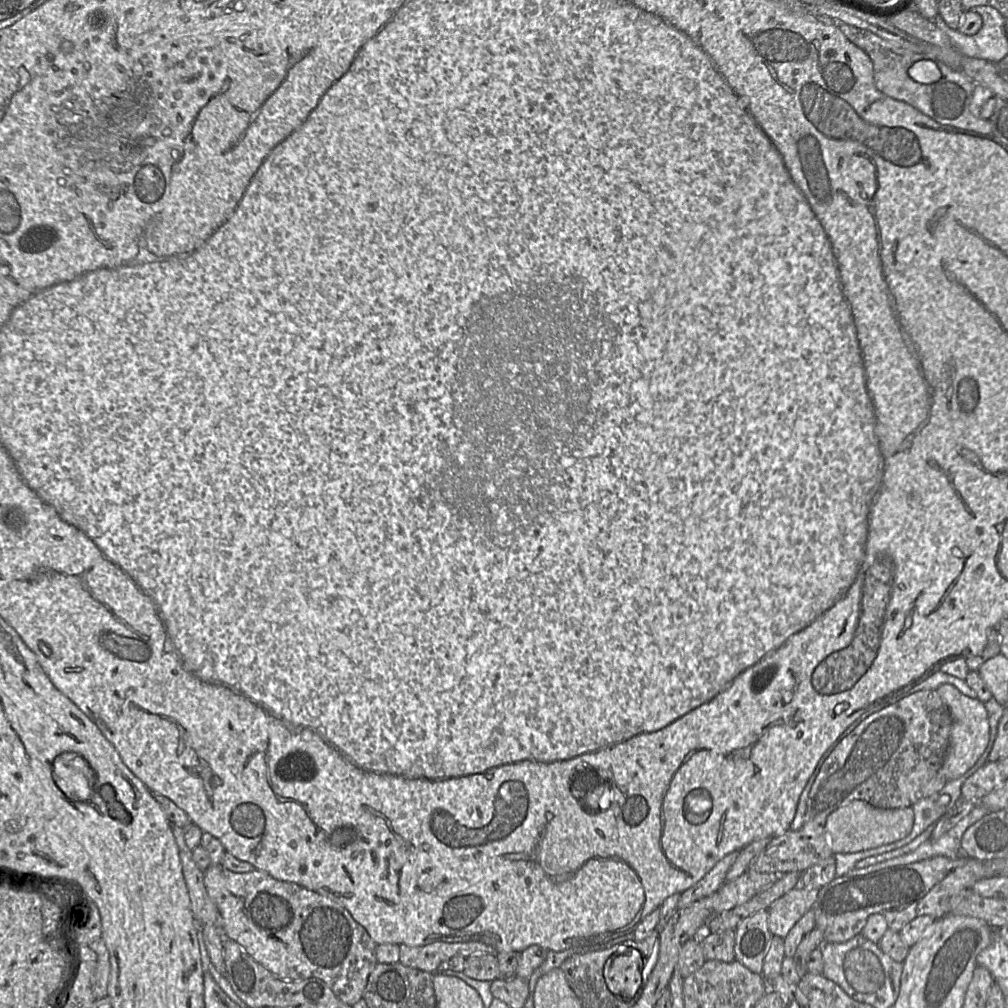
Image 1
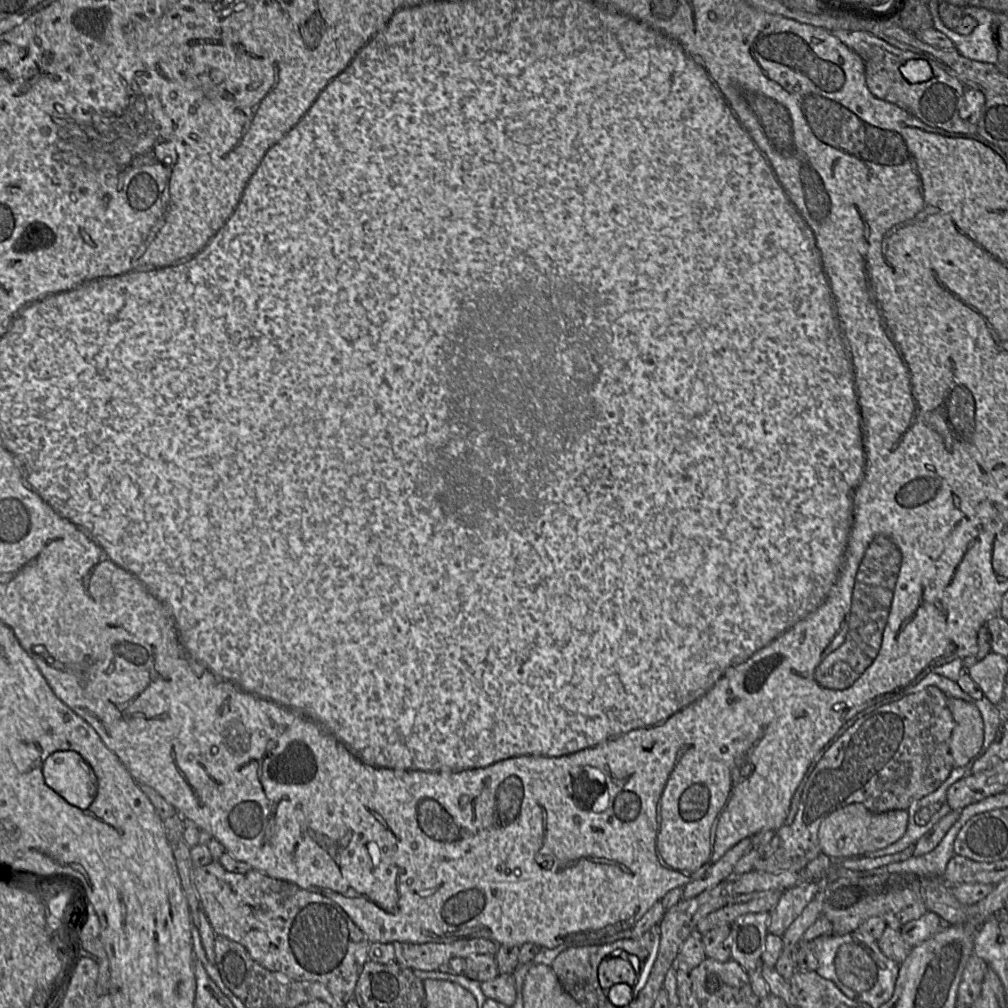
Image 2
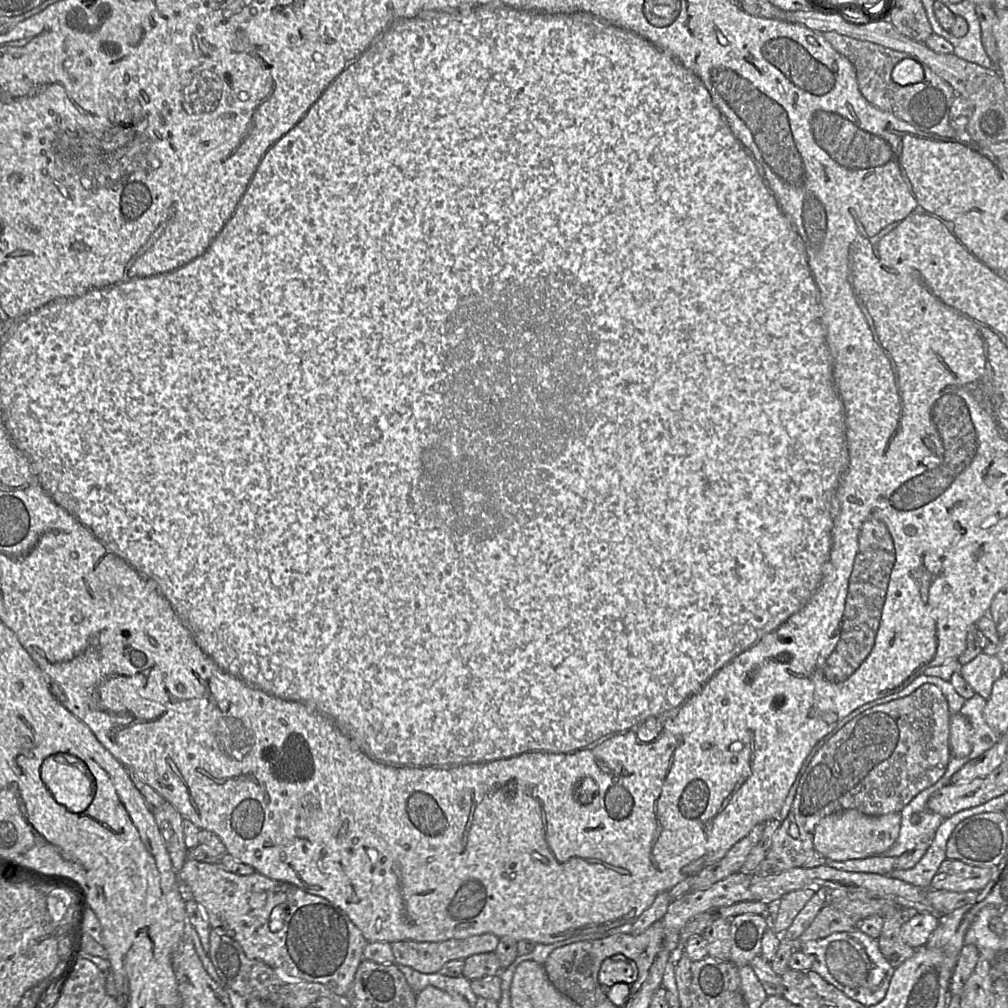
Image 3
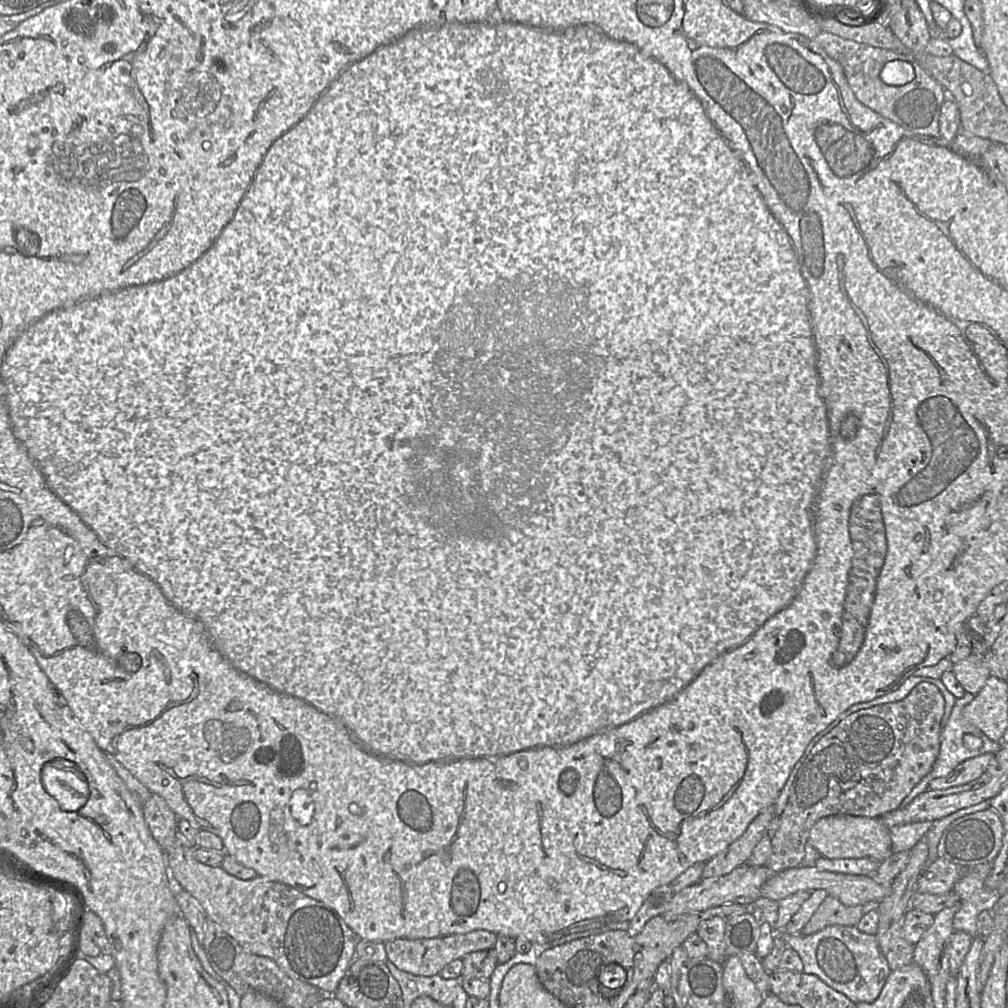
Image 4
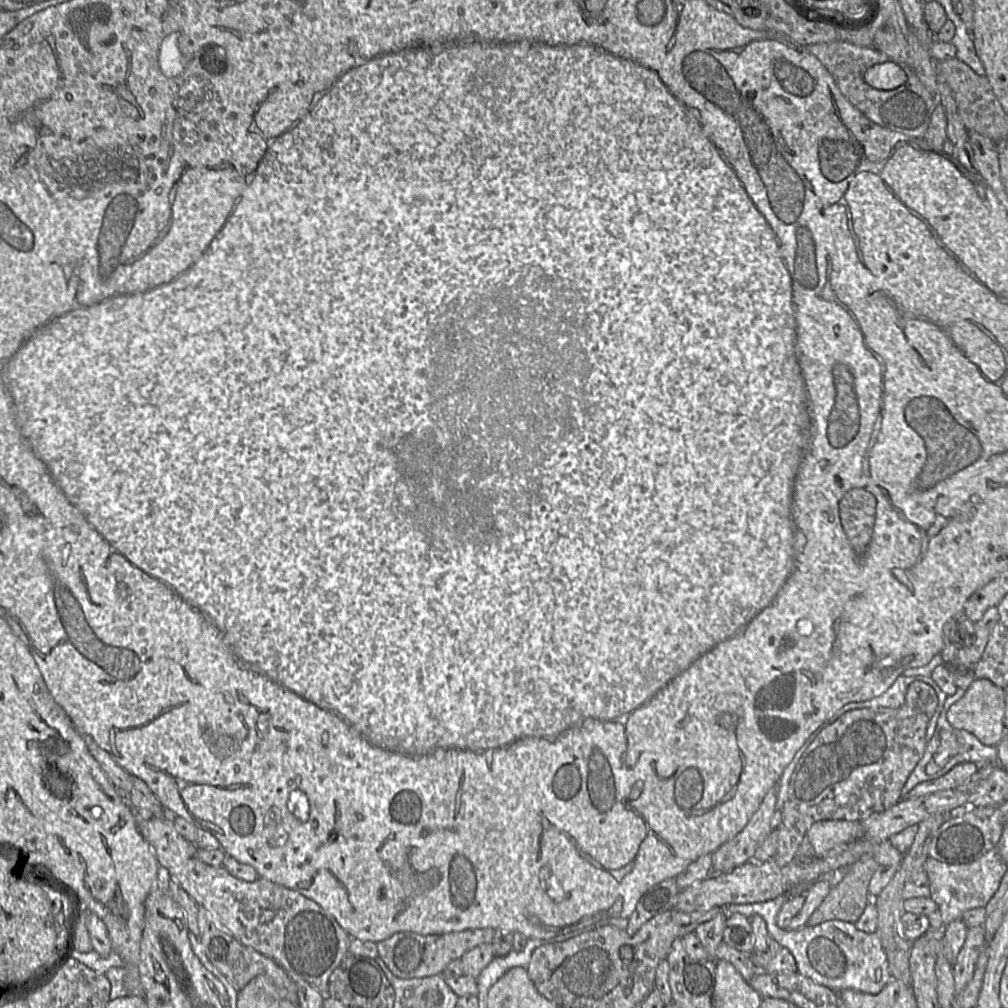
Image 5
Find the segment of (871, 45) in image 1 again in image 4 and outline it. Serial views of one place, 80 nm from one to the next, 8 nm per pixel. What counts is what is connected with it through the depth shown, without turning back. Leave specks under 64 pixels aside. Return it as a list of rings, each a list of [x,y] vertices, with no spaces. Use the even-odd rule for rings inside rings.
[[[821,32],[809,40],[808,47],[815,52],[824,53],[842,66],[849,87],[863,105],[904,129],[925,136],[939,136],[939,117],[945,101],[945,88],[918,64],[914,55],[873,47],[827,32]],[[894,60],[913,65],[915,78],[911,82],[889,85],[880,79],[883,66]]]

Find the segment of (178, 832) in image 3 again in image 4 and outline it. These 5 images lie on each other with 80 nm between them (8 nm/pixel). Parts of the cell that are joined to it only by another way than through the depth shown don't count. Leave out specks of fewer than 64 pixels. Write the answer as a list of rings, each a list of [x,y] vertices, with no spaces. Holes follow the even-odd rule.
[[[154,793],[141,805],[144,820],[154,840],[164,853],[171,850],[177,840],[178,816],[161,796]]]

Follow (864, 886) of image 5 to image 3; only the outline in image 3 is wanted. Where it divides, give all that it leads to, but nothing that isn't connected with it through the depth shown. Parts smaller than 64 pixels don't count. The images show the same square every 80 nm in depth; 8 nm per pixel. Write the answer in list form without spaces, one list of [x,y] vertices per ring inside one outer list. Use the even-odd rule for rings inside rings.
[[[827,903],[800,938],[790,942],[794,943],[794,950],[800,950],[801,944],[807,941],[822,939],[833,933],[848,931],[855,927],[858,927],[856,920]]]

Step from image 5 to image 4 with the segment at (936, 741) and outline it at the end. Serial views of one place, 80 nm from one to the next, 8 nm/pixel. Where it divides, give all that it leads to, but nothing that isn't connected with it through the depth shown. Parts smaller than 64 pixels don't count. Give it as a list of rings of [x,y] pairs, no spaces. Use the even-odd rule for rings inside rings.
[[[965,693],[965,695],[956,700],[951,714],[946,722],[946,724],[942,727],[941,735],[940,735],[940,749],[937,759],[933,765],[931,771],[921,779],[921,781],[912,789],[910,794],[903,800],[900,807],[905,807],[910,804],[913,799],[918,796],[919,794],[928,790],[928,784],[931,780],[945,777],[950,774],[960,763],[981,756],[986,753],[995,754],[998,752],[1002,747],[1001,742],[994,742],[987,738],[985,734],[979,730],[978,728],[970,725],[962,718],[962,710],[963,708],[969,704],[974,698],[974,695],[971,693]],[[965,735],[972,735],[974,737],[979,737],[982,739],[981,748],[979,749],[969,749],[963,742],[963,738]]]

